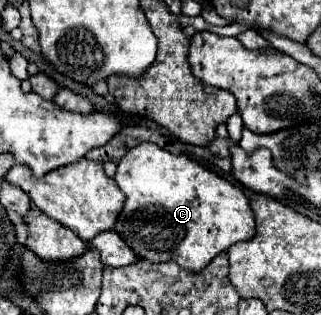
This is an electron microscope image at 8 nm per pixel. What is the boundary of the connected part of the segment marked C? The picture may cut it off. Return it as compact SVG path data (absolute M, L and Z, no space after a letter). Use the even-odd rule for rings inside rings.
M155 143L131 149L117 165L115 181L127 195L115 231L141 259L175 261L189 271L201 271L215 255L255 235L255 217L239 187Z

